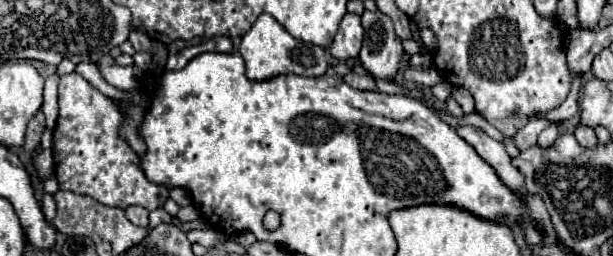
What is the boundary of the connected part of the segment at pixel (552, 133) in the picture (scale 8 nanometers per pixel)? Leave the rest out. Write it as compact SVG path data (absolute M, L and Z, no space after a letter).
M551 125L549 129L545 129L545 131L541 131L539 133L539 139L537 139L537 145L541 145L543 149L547 149L549 145L553 145L553 141L559 137L559 129L555 127L555 125Z

